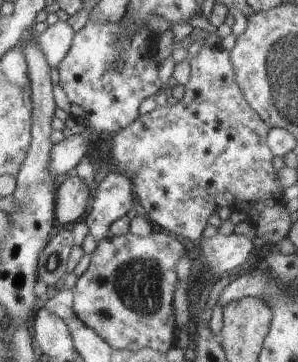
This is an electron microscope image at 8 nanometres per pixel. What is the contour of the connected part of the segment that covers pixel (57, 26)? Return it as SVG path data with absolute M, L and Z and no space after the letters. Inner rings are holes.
M56 21L42 33L37 34L37 47L43 53L50 67L57 67L59 61L69 51L74 31L67 22Z

